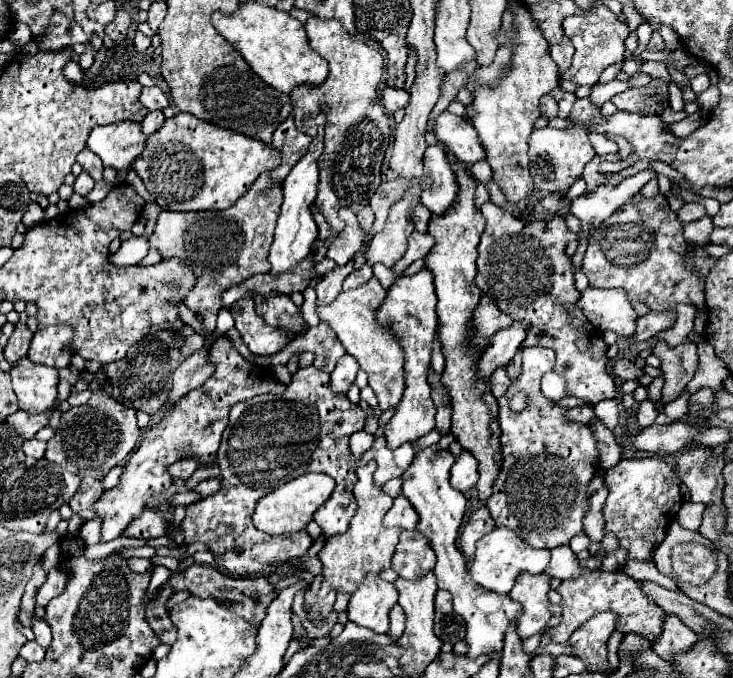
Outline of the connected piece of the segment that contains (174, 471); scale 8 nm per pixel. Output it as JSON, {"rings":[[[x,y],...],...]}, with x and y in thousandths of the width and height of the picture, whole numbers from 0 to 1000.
{"rings":[[[247,677],[244,683],[239,683],[239,689],[233,689],[228,695],[233,695],[233,704],[244,704],[252,709],[266,698],[266,692],[269,692],[269,686],[263,677]]]}

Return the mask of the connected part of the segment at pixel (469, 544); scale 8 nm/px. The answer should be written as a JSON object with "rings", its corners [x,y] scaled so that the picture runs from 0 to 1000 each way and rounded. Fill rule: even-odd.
{"rings":[[[656,748],[653,754],[648,754],[640,768],[634,771],[632,777],[632,786],[629,786],[629,813],[637,824],[643,824],[648,819],[648,801],[664,789],[670,780],[675,777],[675,768],[670,765],[664,748]]]}

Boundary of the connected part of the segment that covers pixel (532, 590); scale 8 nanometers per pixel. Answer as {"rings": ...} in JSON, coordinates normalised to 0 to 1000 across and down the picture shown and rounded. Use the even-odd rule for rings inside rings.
{"rings":[[[708,848],[703,866],[697,869],[697,883],[708,886],[714,895],[714,907],[708,907],[705,934],[711,942],[719,942],[746,925],[752,913],[749,904],[749,848]]]}

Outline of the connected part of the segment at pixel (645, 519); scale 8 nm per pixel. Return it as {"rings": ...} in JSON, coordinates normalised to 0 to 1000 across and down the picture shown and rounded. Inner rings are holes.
{"rings":[[[902,674],[847,677],[839,689],[825,695],[825,715],[831,718],[823,745],[825,786],[836,786],[847,807],[858,810],[858,824],[891,824],[891,813],[905,798],[913,771],[929,751],[929,706]]]}

